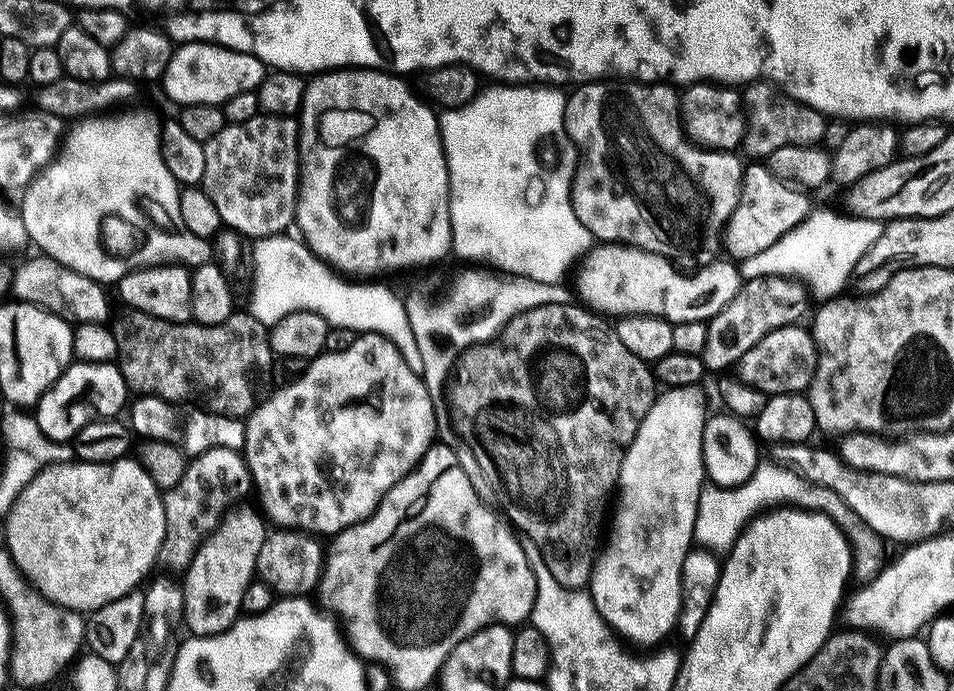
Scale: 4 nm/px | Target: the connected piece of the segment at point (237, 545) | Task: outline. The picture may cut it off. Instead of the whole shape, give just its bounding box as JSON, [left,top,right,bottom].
[182,506,270,636]

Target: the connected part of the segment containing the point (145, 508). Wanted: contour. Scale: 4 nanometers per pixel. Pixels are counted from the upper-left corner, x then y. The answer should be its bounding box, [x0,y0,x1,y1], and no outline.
[3,458,166,614]

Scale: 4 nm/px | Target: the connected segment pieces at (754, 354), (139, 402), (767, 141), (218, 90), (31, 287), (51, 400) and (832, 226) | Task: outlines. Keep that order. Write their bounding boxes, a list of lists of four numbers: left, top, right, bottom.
[[738,324,817,397],[126,395,244,458],[742,82,828,158],[162,42,266,105],[11,254,109,324],[34,362,130,442],[738,211,884,297]]

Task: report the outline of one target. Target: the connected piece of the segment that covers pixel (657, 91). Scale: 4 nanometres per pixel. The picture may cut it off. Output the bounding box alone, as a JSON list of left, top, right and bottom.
[564,82,744,270]

